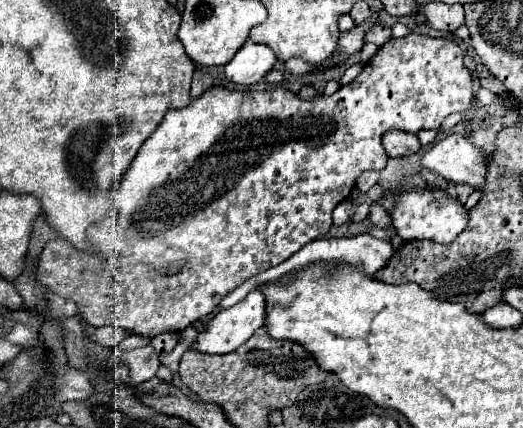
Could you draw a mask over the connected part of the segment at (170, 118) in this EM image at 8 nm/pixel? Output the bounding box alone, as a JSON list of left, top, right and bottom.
[38,33,474,337]

